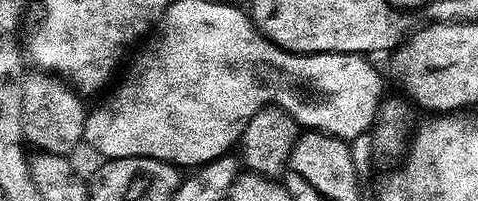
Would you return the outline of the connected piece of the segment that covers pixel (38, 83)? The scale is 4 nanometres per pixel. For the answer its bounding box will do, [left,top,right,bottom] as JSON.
[20,73,87,156]

